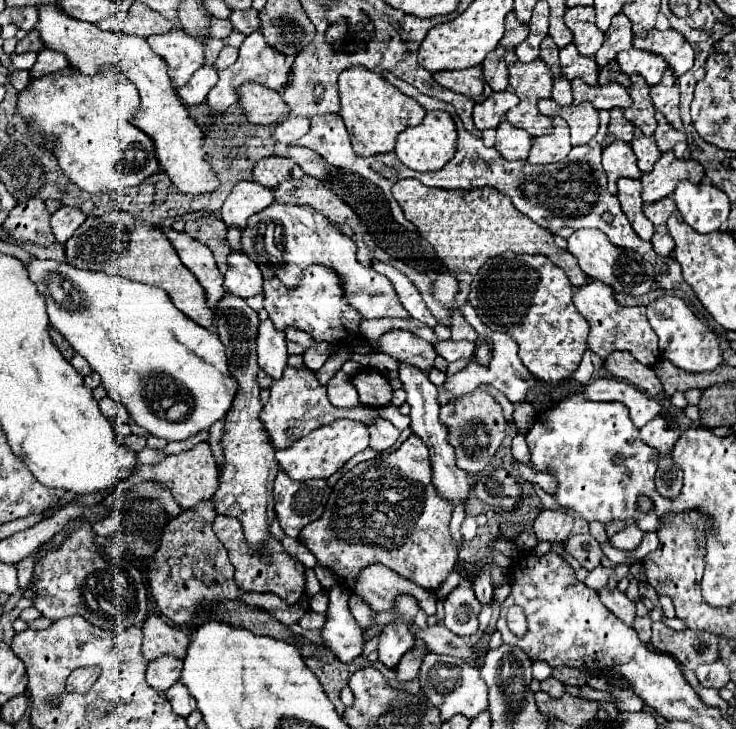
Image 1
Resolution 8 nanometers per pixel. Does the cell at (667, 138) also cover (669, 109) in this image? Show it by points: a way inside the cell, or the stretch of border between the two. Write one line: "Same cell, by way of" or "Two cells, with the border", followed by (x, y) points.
Two cells, with the border (655, 112), (661, 112), (664, 115), (664, 118), (666, 118), (666, 120), (668, 120), (668, 122), (676, 130), (685, 133)

